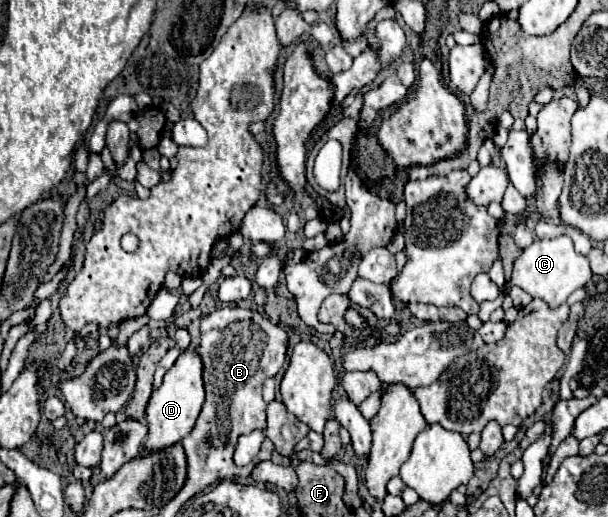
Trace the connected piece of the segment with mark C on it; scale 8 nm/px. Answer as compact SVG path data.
M560 236L552 240L534 240L528 248L524 248L524 252L514 262L510 285L520 286L532 298L544 300L550 308L558 308L560 304L566 302L566 298L574 290L586 286L590 278L592 278L592 270L588 258L574 252L574 244L568 236Z

